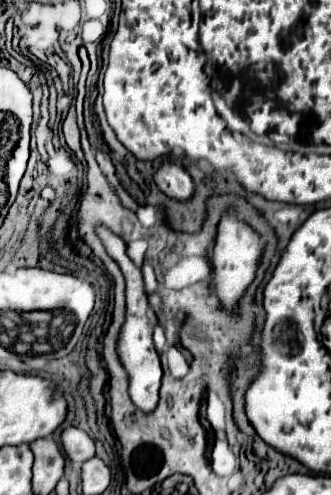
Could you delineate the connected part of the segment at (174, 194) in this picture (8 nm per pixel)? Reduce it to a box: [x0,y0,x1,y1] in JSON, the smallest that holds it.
[154,158,194,200]

